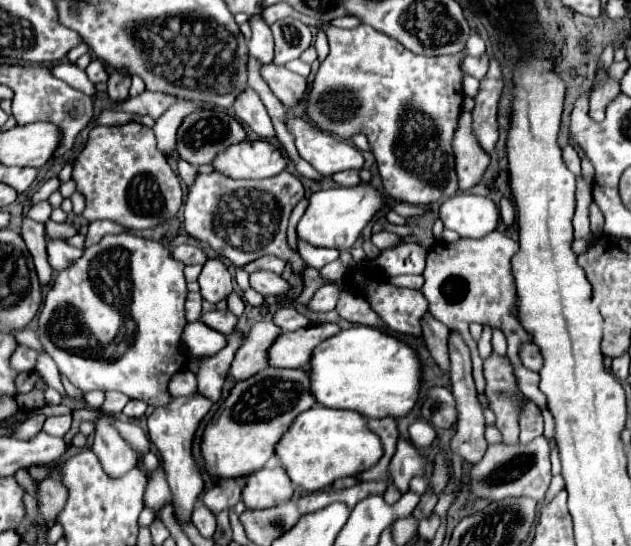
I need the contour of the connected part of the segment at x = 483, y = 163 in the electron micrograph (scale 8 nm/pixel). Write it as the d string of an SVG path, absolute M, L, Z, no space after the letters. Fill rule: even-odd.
M462 112L458 120L458 130L454 134L454 154L460 188L472 190L476 184L480 184L490 164L490 154L480 146L476 134L472 132L472 112Z

